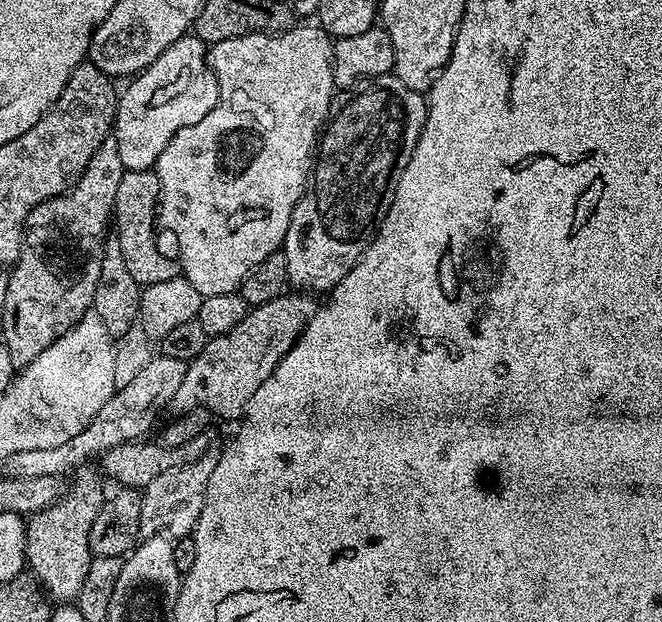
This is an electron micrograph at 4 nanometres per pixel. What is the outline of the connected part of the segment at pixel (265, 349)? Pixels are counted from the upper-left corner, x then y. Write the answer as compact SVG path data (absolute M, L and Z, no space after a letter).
M292 290L265 304L249 307L248 313L232 330L213 336L197 357L188 361L186 378L178 386L170 405L173 413L204 408L213 417L239 421L258 386L274 374L278 362L296 345L314 311L313 297Z

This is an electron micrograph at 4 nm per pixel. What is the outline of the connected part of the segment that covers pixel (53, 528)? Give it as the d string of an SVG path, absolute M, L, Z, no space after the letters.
M90 467L75 469L70 476L72 485L69 488L67 485L62 498L42 512L31 513L26 520L27 567L31 575L40 581L41 589L56 602L75 601L82 590L82 582L86 582L86 570L90 570L93 557L90 550L90 526L94 526L94 518L98 518L98 510L106 499L105 481L97 469L96 473Z

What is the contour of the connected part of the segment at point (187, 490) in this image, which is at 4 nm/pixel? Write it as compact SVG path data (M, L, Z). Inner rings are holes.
M209 450L202 458L198 458L198 462L190 462L190 466L181 466L178 470L169 470L167 474L158 474L158 478L154 478L154 482L150 482L142 489L141 537L155 536L161 530L168 530L164 528L173 528L176 531L175 535L182 537L189 535L195 529L198 518L202 514L204 495L206 494L206 486L210 482L210 474L214 474L216 458L217 453Z

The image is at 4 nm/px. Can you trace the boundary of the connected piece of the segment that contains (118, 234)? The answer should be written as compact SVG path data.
M125 170L122 182L118 182L116 210L114 213L114 239L122 250L126 270L134 277L134 282L147 286L154 282L170 282L170 278L181 275L179 259L160 252L156 245L158 233L158 205L160 203L160 183L155 170Z

